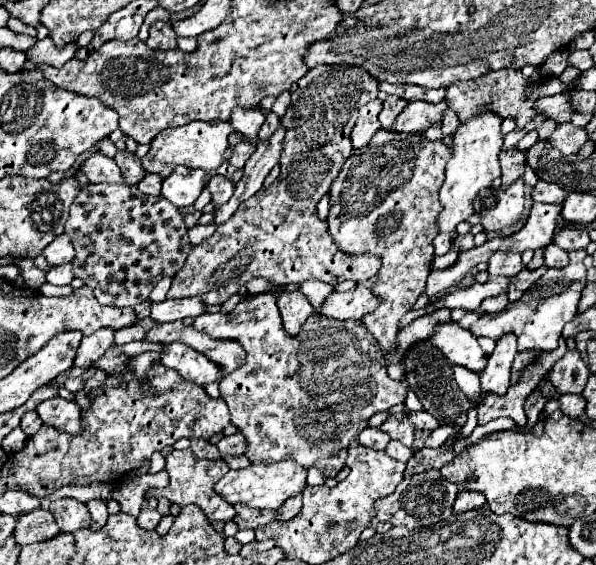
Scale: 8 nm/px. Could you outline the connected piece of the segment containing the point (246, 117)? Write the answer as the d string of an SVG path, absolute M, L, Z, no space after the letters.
M253 107L249 111L233 111L233 115L231 115L233 127L239 133L243 133L245 137L253 139L253 145L257 143L257 133L259 133L259 127L263 125L263 121L265 121L265 113L259 107Z

